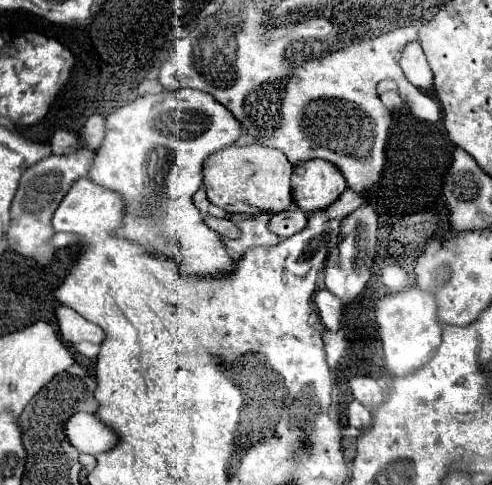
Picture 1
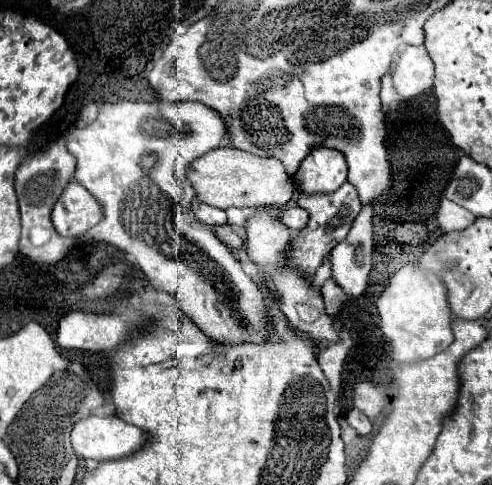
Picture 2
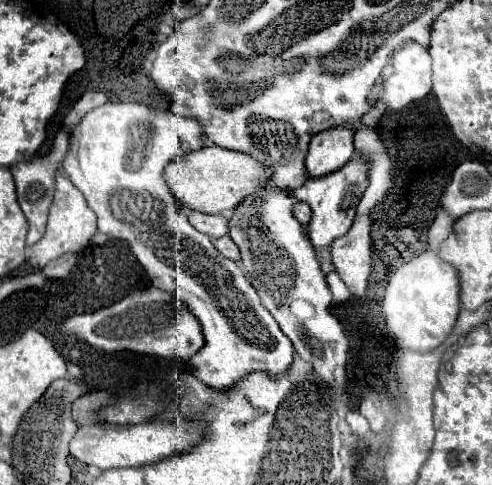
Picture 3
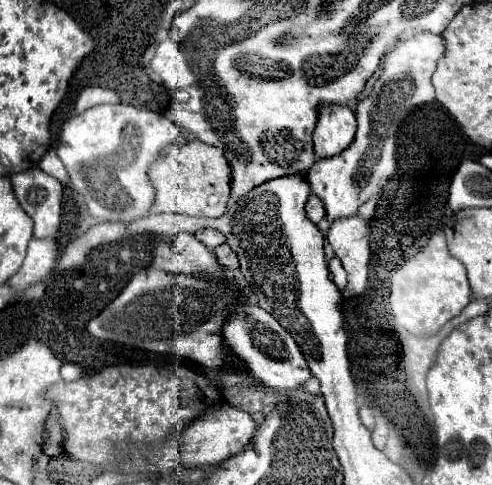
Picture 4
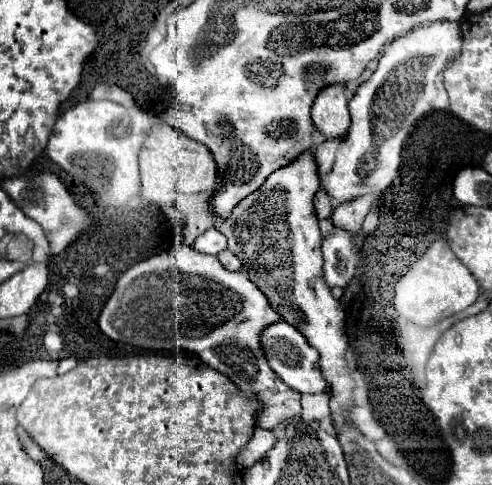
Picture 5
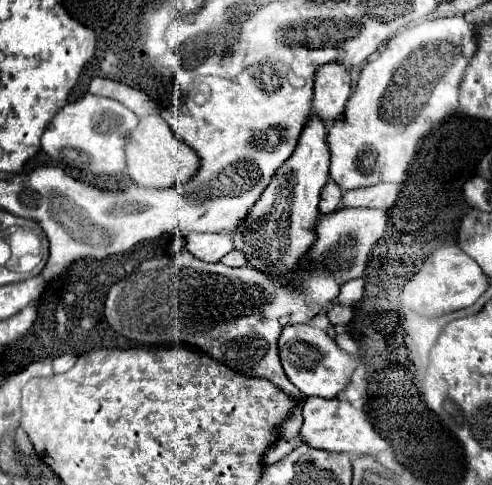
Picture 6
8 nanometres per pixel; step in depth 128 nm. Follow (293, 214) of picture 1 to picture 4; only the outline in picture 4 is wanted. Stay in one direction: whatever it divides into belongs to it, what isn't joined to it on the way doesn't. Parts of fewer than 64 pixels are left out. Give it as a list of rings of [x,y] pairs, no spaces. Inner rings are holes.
[[[310,196],[310,198],[308,198],[306,214],[308,214],[308,218],[310,218],[314,224],[318,224],[318,222],[324,218],[324,204],[320,204],[320,198],[318,198],[318,196]]]

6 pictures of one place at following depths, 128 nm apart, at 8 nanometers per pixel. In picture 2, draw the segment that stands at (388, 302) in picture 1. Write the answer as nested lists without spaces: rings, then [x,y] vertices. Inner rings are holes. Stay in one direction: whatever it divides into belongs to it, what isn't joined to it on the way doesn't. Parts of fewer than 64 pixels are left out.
[[[408,264],[392,274],[376,306],[380,314],[380,330],[386,338],[390,338],[392,358],[396,362],[420,362],[432,358],[446,350],[454,340],[452,312],[442,280],[430,272],[424,272],[416,264]]]

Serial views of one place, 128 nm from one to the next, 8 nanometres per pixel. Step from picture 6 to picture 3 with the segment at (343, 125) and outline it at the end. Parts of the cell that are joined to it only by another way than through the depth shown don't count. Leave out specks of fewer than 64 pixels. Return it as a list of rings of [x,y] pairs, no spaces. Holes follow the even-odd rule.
[[[418,42],[404,44],[392,56],[392,66],[394,72],[378,94],[378,104],[382,102],[388,112],[398,112],[432,90],[432,58],[426,46]],[[352,156],[340,172],[332,172],[332,176],[324,176],[324,180],[306,180],[304,186],[294,190],[296,200],[310,204],[312,208],[312,220],[306,228],[314,248],[322,248],[332,244],[334,238],[348,232],[352,226],[352,220],[356,216],[356,206],[360,202],[360,196],[368,188],[368,164],[366,160],[360,160],[360,156]]]

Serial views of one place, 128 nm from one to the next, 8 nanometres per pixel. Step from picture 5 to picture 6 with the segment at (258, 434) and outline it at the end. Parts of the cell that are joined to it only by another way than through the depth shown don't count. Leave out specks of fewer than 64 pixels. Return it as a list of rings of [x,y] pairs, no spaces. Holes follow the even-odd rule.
[[[280,438],[266,454],[264,454],[264,464],[276,464],[280,462],[284,456],[288,456],[288,452],[292,452],[294,442],[288,442],[284,438]]]

